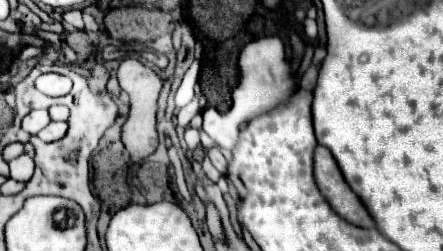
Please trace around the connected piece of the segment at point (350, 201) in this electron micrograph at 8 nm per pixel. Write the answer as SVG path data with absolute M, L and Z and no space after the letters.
M318 145L314 153L314 177L316 177L316 185L320 187L328 203L336 209L336 213L340 213L340 217L360 227L376 227L364 203L346 183L334 155L322 145Z

